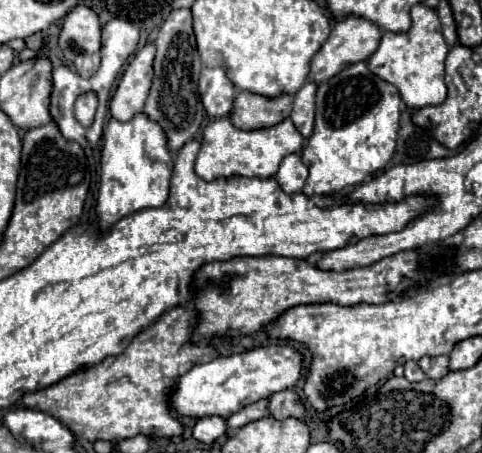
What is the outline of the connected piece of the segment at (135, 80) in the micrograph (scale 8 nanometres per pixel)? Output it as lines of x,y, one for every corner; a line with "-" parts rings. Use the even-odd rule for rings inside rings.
146,44
134,60
128,64
112,100
110,100
110,116
128,122
136,114
142,112
150,84
152,84
152,60
154,60
154,44

